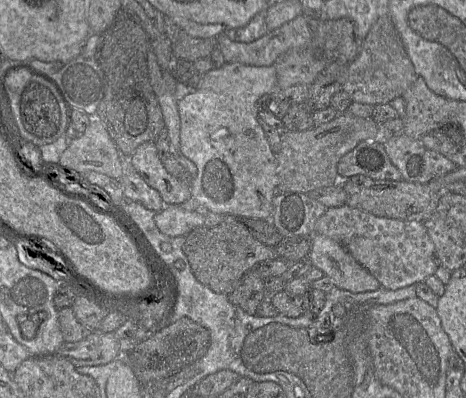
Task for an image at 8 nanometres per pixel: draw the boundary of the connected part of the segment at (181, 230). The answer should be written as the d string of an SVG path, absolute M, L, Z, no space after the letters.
M179 204L168 205L156 212L154 221L165 235L186 236L197 227L204 226L205 215L182 208Z

